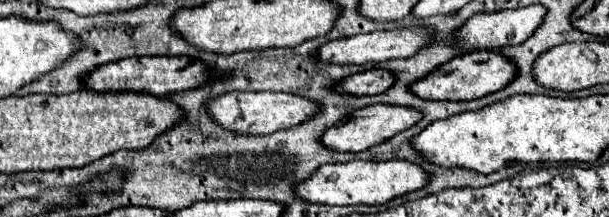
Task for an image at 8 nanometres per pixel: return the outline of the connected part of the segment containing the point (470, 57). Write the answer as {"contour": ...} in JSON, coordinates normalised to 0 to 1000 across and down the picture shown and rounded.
{"contour":[[[770,235],[744,263],[737,290],[711,318],[698,364],[688,364],[672,392],[672,419],[691,456],[721,456],[721,465],[770,465],[826,410],[846,346],[846,309],[836,272],[813,235]]]}

